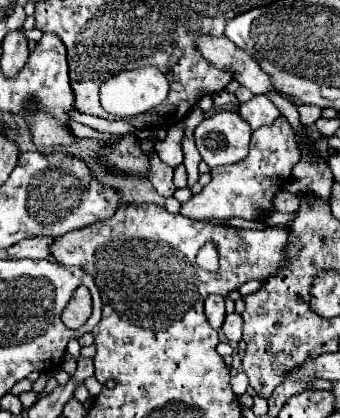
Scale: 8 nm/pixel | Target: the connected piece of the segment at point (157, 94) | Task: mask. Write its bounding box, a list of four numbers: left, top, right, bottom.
[99,67,168,115]

